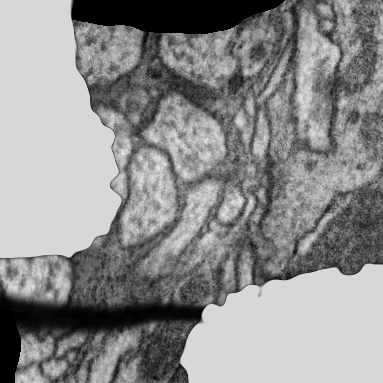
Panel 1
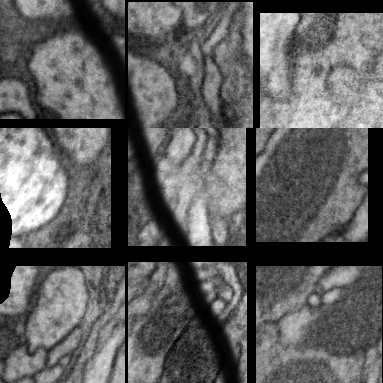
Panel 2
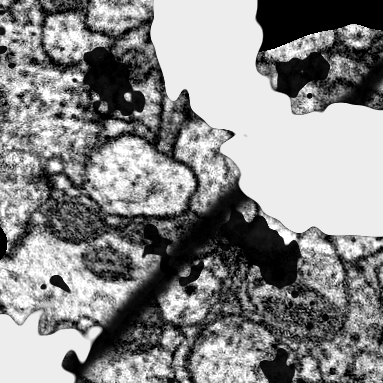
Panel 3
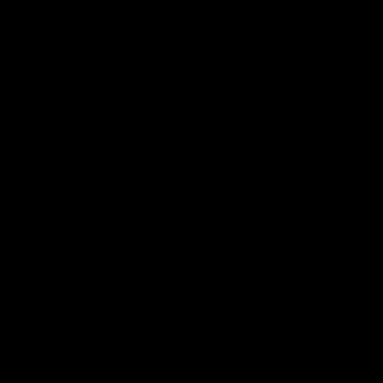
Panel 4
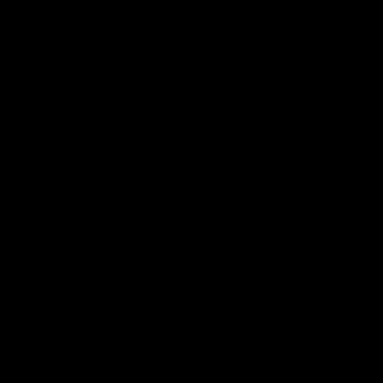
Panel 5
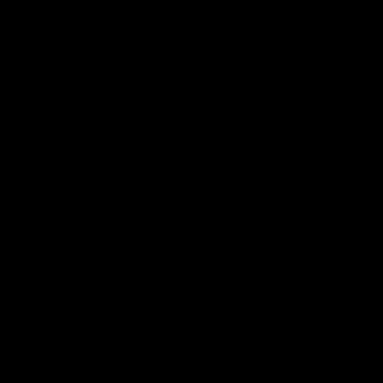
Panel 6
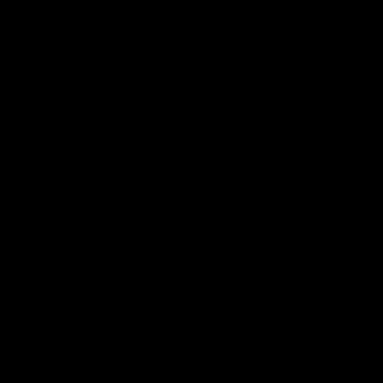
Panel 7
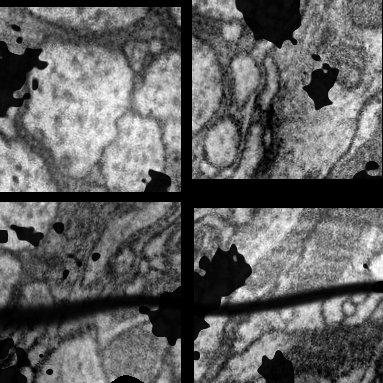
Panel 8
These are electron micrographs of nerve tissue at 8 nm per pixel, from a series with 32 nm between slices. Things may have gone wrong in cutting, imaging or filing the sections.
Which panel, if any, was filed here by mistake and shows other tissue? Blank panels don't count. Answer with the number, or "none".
3

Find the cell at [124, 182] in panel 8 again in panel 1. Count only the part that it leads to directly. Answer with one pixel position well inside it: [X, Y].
[153, 205]

